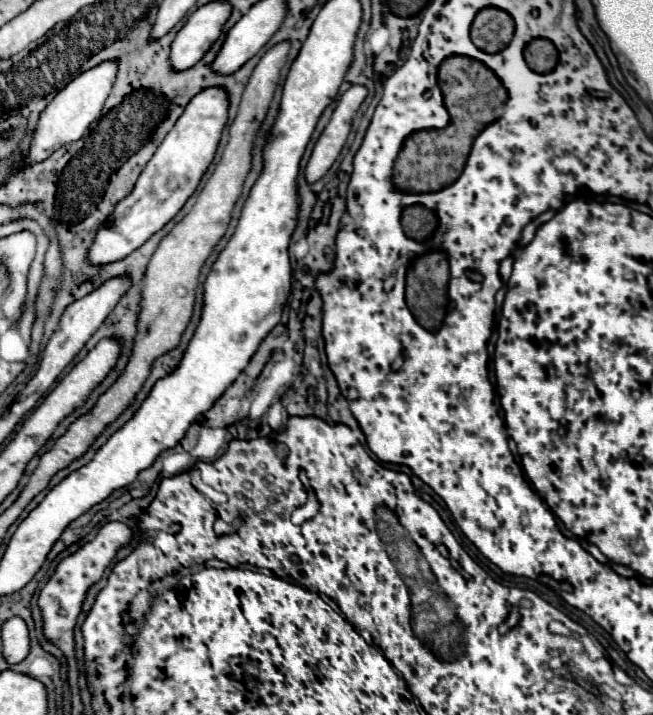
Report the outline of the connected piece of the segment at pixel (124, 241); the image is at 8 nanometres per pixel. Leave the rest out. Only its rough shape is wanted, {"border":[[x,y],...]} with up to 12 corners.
{"border":[[227,94],[187,104],[87,252],[123,260],[183,208],[213,162]]}

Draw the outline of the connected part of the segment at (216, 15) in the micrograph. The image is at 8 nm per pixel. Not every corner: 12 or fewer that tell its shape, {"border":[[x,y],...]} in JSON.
{"border":[[231,6],[197,8],[171,44],[171,68],[195,66],[221,36]]}

